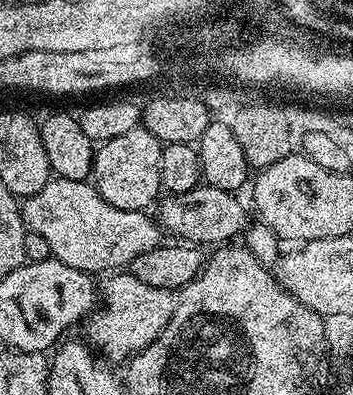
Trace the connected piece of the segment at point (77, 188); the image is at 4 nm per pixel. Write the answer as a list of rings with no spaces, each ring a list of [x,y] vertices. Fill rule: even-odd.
[[[54,177],[36,195],[25,198],[21,206],[22,221],[26,224],[27,230],[36,235],[44,235],[52,257],[60,263],[68,263],[68,267],[76,267],[91,275],[106,275],[111,271],[125,270],[132,263],[132,259],[144,255],[144,251],[152,251],[164,241],[161,224],[149,212],[121,210],[120,207],[112,206],[101,197],[89,180],[73,181]]]

